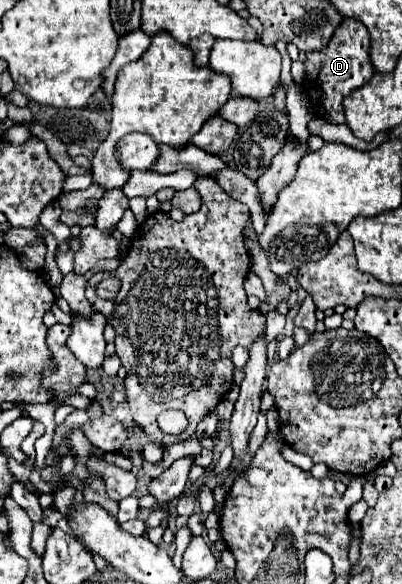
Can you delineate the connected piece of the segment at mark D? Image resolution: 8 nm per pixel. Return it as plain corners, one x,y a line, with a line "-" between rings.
343,19
343,23
337,27
335,37
331,39
329,47
325,51
307,53
307,73
319,73
319,117
331,123
345,123
343,115
343,99
363,83
367,83
375,69
371,63
371,39
365,29
365,25
357,19

